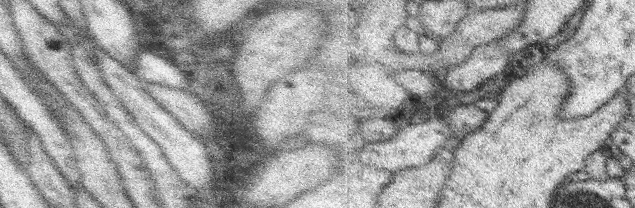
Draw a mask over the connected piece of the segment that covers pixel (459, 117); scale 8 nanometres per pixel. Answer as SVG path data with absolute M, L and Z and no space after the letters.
M461 104L453 109L442 108L436 105L439 116L455 129L455 138L449 141L447 148L454 153L461 146L462 140L478 131L488 120L489 112L480 109L476 104Z

